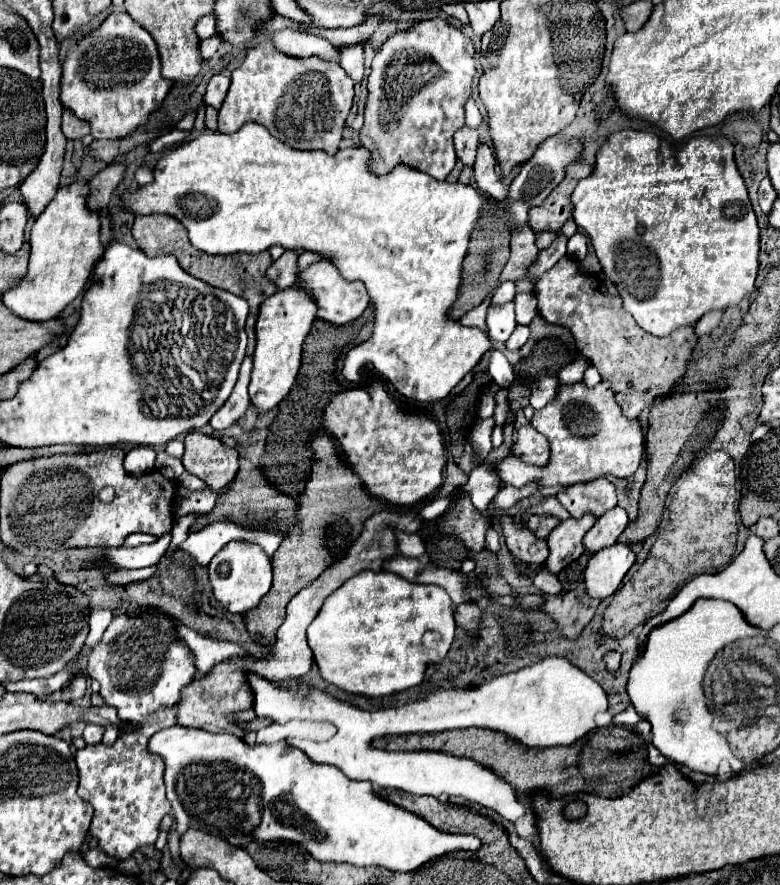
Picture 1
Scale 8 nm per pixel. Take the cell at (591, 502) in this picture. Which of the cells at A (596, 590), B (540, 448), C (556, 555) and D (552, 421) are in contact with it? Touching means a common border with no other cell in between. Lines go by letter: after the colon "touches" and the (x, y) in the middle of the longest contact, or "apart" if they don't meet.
A: apart
B: apart
C: touches (584, 515)
D: touches (584, 481)

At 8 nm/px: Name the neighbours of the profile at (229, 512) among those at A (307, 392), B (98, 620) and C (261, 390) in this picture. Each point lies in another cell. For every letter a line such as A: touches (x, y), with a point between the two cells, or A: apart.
A: touches (273, 485)
B: apart
C: apart

